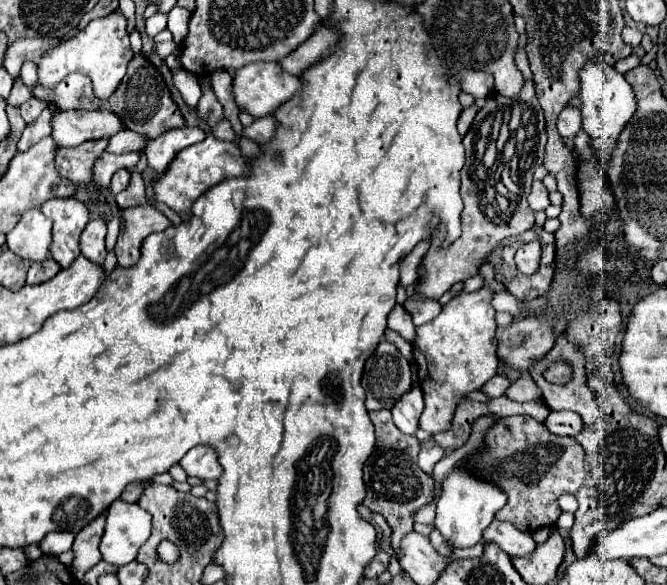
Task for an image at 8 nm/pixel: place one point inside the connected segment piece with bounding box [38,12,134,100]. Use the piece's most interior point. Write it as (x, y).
(102, 51)

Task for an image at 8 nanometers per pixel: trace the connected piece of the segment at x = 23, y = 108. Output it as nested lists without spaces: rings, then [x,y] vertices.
[[[30,98],[24,104],[20,104],[20,114],[22,114],[26,124],[32,124],[44,108],[46,108],[44,102],[38,102],[38,98]]]

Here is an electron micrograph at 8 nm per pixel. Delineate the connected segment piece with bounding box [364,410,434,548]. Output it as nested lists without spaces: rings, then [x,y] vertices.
[[[388,410],[372,412],[370,418],[376,428],[376,450],[364,466],[364,506],[368,506],[372,512],[382,514],[388,520],[394,530],[392,544],[394,548],[400,548],[400,540],[414,530],[414,514],[434,498],[434,480],[416,464],[416,454],[420,450],[420,442],[416,440],[416,436],[402,434],[394,426]]]

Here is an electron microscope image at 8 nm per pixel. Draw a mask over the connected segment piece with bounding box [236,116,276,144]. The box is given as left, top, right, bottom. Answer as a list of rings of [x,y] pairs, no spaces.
[[[264,116],[264,118],[258,118],[254,120],[246,130],[242,130],[242,134],[236,134],[236,142],[240,142],[240,136],[242,138],[250,138],[250,140],[256,140],[256,142],[264,142],[264,140],[270,140],[272,134],[274,134],[274,118],[272,116]]]

